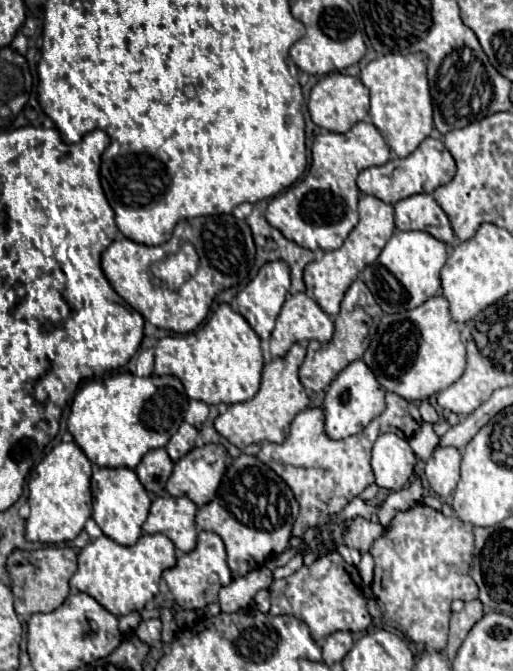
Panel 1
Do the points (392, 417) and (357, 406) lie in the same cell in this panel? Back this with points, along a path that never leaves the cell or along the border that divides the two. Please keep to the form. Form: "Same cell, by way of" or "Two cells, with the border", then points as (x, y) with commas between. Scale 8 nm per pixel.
Two cells, with the border (322, 407), (325, 434), (333, 440), (345, 439), (361, 432), (373, 418), (376, 418), (385, 411), (386, 392)

